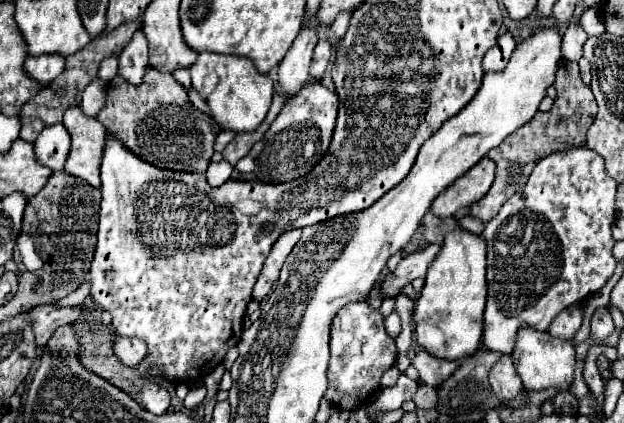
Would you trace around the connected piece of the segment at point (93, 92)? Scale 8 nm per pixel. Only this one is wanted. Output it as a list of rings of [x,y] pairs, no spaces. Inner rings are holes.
[[[93,79],[87,85],[87,89],[83,93],[83,99],[81,99],[81,105],[79,105],[81,111],[87,117],[95,117],[103,109],[103,105],[105,105],[105,89],[107,89],[107,85],[103,81],[99,81],[99,79]]]

